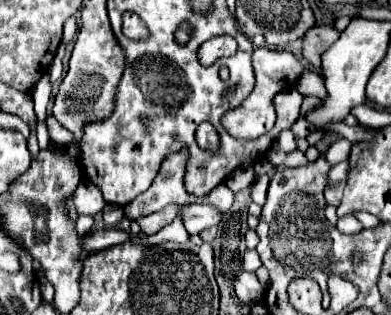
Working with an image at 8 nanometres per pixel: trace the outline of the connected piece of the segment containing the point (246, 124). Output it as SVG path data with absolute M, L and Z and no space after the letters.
M255 48L253 68L255 68L255 78L257 78L253 94L239 108L235 108L235 110L231 110L223 116L225 130L231 132L231 136L235 136L235 138L255 140L255 138L263 136L265 132L269 132L275 124L275 110L271 106L273 96L279 94L285 86L297 84L297 80L301 78L301 74L305 70L305 66L291 52L287 52L287 50L269 50L269 48Z

